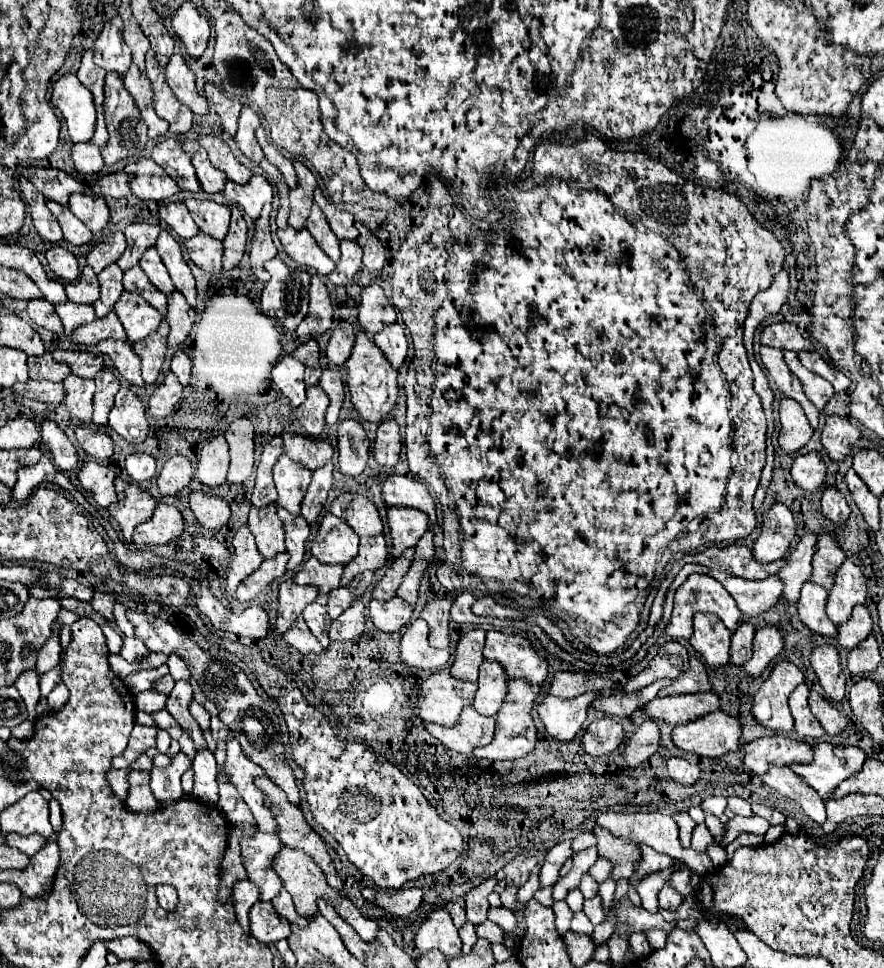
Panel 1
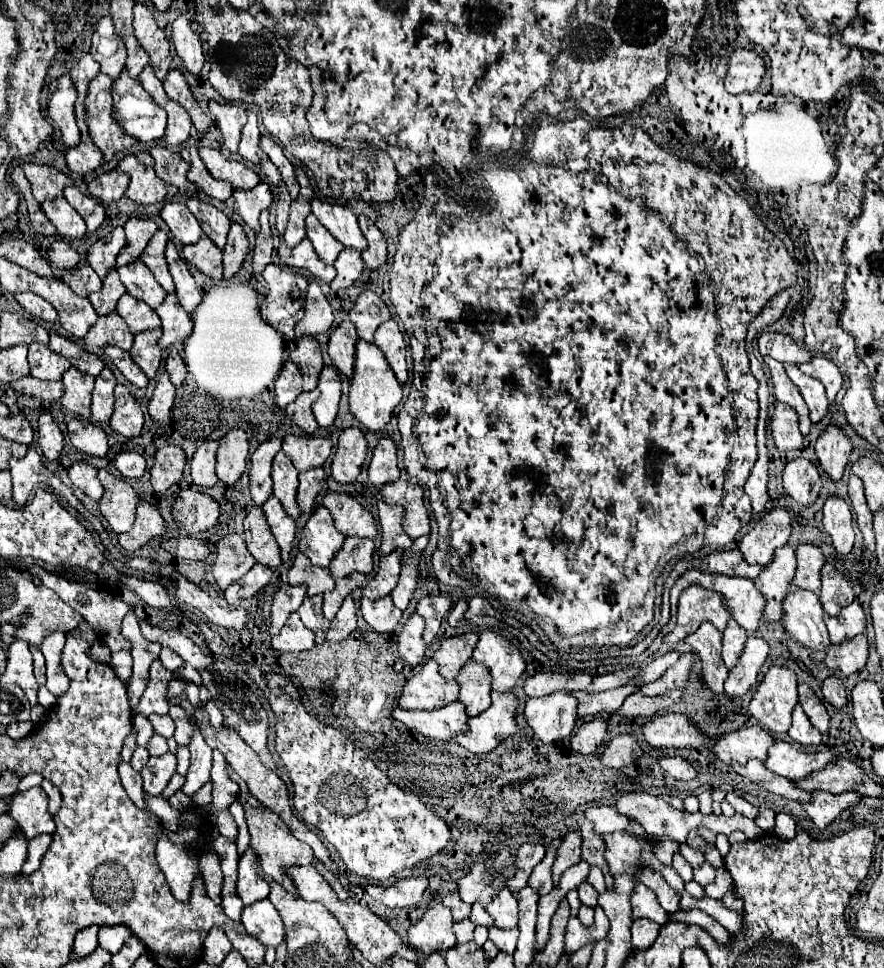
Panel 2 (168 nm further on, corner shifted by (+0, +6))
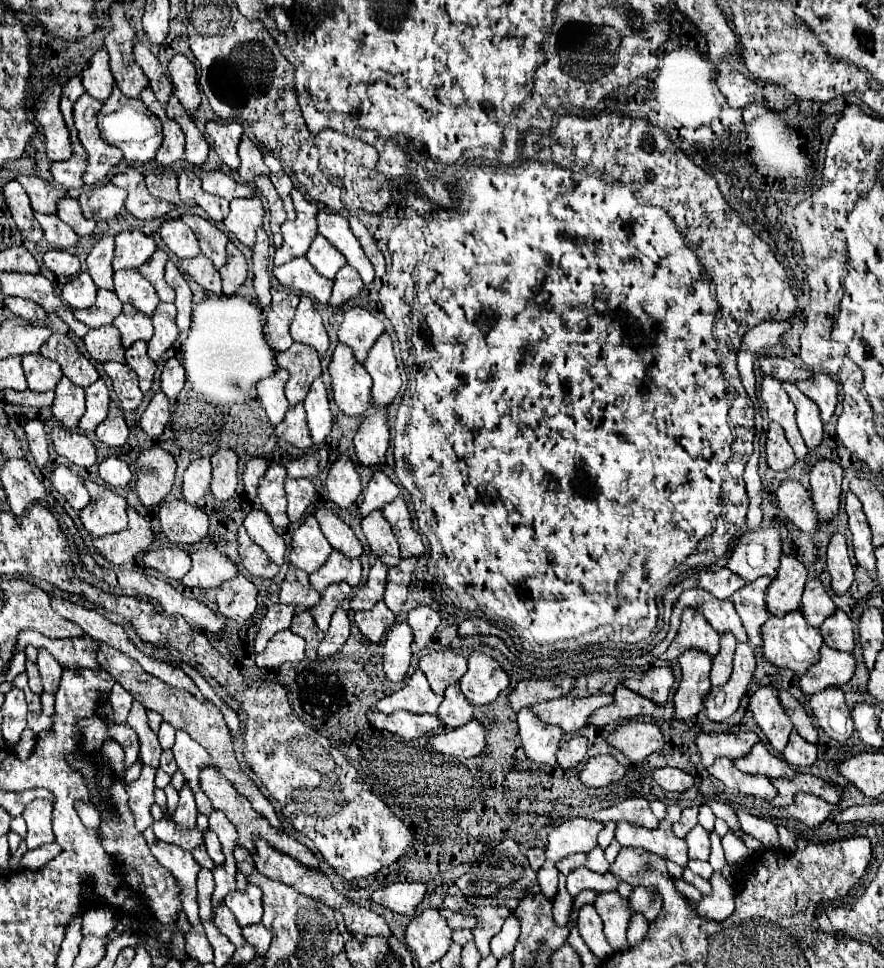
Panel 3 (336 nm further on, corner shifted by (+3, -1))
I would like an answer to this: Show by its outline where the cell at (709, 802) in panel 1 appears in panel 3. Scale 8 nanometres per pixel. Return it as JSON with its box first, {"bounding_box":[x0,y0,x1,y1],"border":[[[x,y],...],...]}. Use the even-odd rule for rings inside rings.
{"bounding_box":[709,802,739,830],"border":[[[709,802],[709,806],[711,806],[713,814],[715,814],[717,818],[725,820],[725,822],[727,822],[727,826],[729,826],[731,830],[739,830],[737,812],[735,812],[731,806],[727,806],[727,804],[723,804],[723,802]]]}

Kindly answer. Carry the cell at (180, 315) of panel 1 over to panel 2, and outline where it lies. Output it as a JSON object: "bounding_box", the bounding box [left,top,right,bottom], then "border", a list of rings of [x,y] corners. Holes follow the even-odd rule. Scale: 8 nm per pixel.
{"bounding_box":[156,293,192,349],"border":[[[170,293],[166,295],[164,303],[156,309],[158,317],[162,319],[162,337],[160,337],[160,347],[162,349],[168,349],[170,345],[178,343],[178,341],[184,341],[190,337],[190,331],[192,331],[192,315],[184,311],[184,307],[180,305],[176,293]]]}

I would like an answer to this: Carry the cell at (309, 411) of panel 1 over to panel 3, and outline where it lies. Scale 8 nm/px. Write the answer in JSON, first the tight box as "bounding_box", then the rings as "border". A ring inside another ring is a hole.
{"bounding_box":[275,404,313,450],"border":[[[299,404],[295,408],[289,408],[289,412],[285,414],[285,420],[275,428],[275,434],[279,438],[283,438],[287,444],[297,446],[301,450],[309,450],[313,446],[311,436],[307,434],[303,404]]]}

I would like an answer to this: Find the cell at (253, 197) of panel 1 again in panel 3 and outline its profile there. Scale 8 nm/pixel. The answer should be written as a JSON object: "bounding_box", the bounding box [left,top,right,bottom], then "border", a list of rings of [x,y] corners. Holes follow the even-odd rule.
{"bounding_box":[223,198,263,244],"border":[[[235,198],[231,200],[231,212],[223,220],[223,226],[235,234],[235,238],[245,244],[255,244],[255,232],[263,226],[263,204],[259,198]]]}

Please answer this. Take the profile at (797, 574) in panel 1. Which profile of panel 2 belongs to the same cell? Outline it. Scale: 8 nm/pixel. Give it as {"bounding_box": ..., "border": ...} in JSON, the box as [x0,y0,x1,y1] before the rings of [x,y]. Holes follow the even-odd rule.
{"bounding_box":[758,545,796,619],"border":[[[784,545],[774,553],[774,561],[762,569],[758,575],[758,591],[762,591],[768,599],[764,617],[766,619],[782,619],[784,615],[784,599],[792,589],[792,579],[796,571],[796,549],[792,545]]]}

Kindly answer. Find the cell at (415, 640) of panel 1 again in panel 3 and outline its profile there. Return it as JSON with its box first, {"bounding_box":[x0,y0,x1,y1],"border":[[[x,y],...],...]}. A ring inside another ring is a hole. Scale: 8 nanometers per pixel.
{"bounding_box":[383,622,411,682],"border":[[[401,622],[385,634],[383,670],[391,682],[401,682],[411,664],[411,628]]]}

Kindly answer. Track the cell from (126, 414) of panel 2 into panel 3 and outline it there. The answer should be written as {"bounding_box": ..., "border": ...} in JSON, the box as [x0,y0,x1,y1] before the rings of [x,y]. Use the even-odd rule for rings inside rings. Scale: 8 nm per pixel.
{"bounding_box":[95,402,129,446],"border":[[[115,402],[109,404],[109,414],[107,418],[97,426],[95,430],[95,436],[99,442],[107,444],[107,446],[123,446],[127,442],[127,436],[129,436],[129,428],[123,420],[123,414],[121,410],[115,406]]]}

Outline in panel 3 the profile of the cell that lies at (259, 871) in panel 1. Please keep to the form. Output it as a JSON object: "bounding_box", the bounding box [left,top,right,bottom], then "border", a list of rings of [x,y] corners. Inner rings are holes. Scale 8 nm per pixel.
{"bounding_box":[225,884,263,928],"border":[[[253,884],[247,886],[247,892],[231,892],[225,896],[225,906],[235,914],[237,924],[243,928],[247,924],[261,922],[263,906],[261,906],[261,890]]]}

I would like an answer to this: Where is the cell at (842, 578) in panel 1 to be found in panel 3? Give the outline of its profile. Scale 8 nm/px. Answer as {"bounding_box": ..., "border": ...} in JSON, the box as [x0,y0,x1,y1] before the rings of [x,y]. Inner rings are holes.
{"bounding_box":[801,580,835,628],"border":[[[809,580],[803,590],[803,600],[801,600],[801,614],[803,618],[813,626],[819,628],[827,614],[833,614],[835,604],[825,592],[823,584],[819,580]]]}

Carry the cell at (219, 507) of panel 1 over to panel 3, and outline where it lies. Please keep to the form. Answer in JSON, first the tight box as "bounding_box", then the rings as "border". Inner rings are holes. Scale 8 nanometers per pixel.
{"bounding_box":[159,500,209,544],"border":[[[165,500],[159,508],[159,520],[165,536],[173,544],[201,542],[209,528],[209,518],[185,500]]]}

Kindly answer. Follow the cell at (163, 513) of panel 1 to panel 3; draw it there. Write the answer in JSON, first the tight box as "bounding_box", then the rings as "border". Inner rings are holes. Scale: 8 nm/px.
{"bounding_box":[93,508,153,564],"border":[[[133,508],[127,510],[127,516],[129,516],[127,530],[93,540],[93,548],[101,556],[105,556],[105,560],[109,560],[111,564],[125,564],[133,560],[137,554],[145,554],[147,546],[153,542],[149,522]]]}

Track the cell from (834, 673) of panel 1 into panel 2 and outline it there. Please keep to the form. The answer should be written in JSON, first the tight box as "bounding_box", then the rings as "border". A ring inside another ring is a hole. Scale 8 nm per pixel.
{"bounding_box":[822,675,846,709],"border":[[[830,675],[824,679],[822,683],[822,695],[826,701],[830,701],[836,709],[842,709],[846,705],[846,691],[844,691],[844,683],[842,679],[838,679],[836,675]]]}

